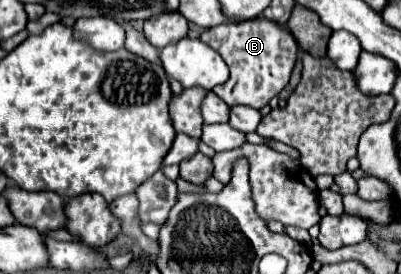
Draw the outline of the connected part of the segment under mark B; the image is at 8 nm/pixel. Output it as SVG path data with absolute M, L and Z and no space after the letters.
M264 17L206 29L200 39L214 51L218 51L230 67L230 79L212 89L230 107L248 105L262 109L264 105L268 105L268 101L288 85L292 67L298 57L298 43L290 35L290 31Z

